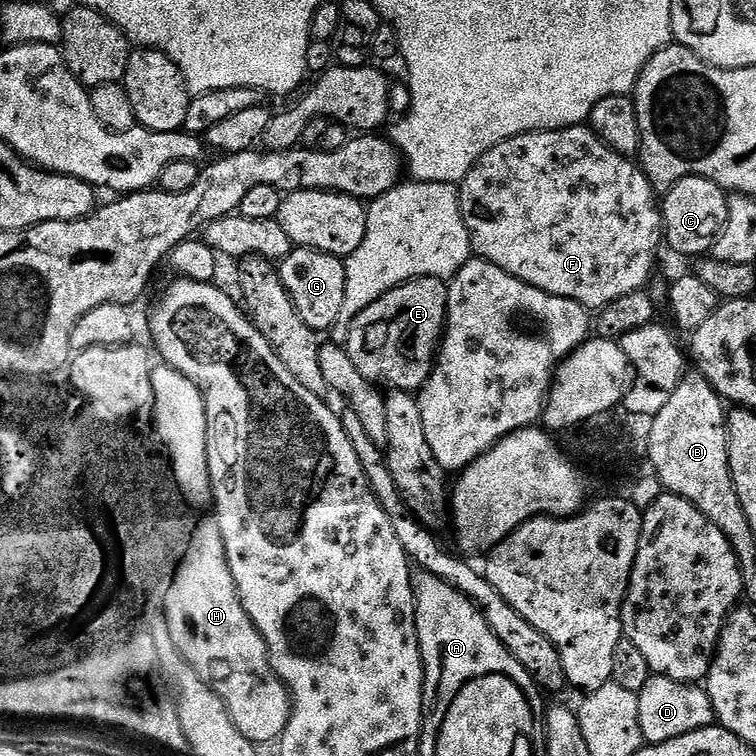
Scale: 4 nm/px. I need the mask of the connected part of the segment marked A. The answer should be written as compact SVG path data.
M419 570L413 571L412 587L416 594L416 633L424 666L423 698L428 703L423 708L423 715L424 719L432 719L432 728L425 725L421 728L428 740L420 740L420 752L431 752L436 747L445 718L443 712L436 712L431 706L434 702L444 704L444 700L436 696L436 692L444 692L444 688L436 688L436 684L444 684L444 680L474 681L477 676L504 675L516 682L527 696L537 692L538 685L532 676L522 674L520 663L512 657L512 652L502 646L486 618L462 593L440 578L434 578L434 574Z

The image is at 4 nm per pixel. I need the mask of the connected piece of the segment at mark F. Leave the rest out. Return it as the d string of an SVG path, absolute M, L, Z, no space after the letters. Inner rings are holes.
M591 127L559 128L553 132L527 132L521 136L511 136L509 140L494 146L475 164L470 174L466 174L466 178L460 181L458 191L462 218L472 239L473 253L479 259L490 261L494 266L506 270L506 274L526 282L533 288L551 296L570 298L589 310L599 310L626 294L634 294L649 287L648 279L656 268L656 251L659 250L660 244L662 248L662 208L658 203L657 189L652 187L642 168L629 157L620 155L605 144Z

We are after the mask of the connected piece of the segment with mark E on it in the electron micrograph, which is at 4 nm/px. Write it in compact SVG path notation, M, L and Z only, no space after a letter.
M433 276L408 280L360 312L358 328L360 324L364 340L349 339L348 357L373 384L389 384L387 387L397 392L419 393L432 375L447 319L448 284Z

